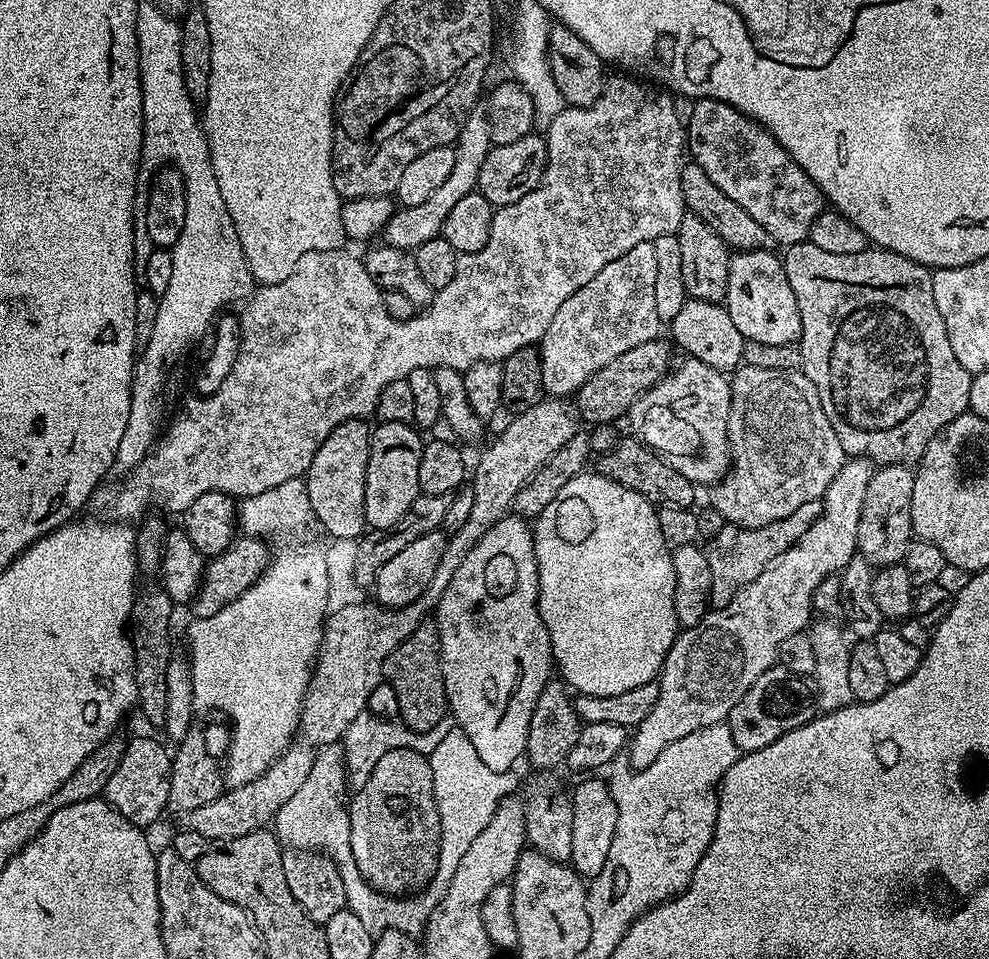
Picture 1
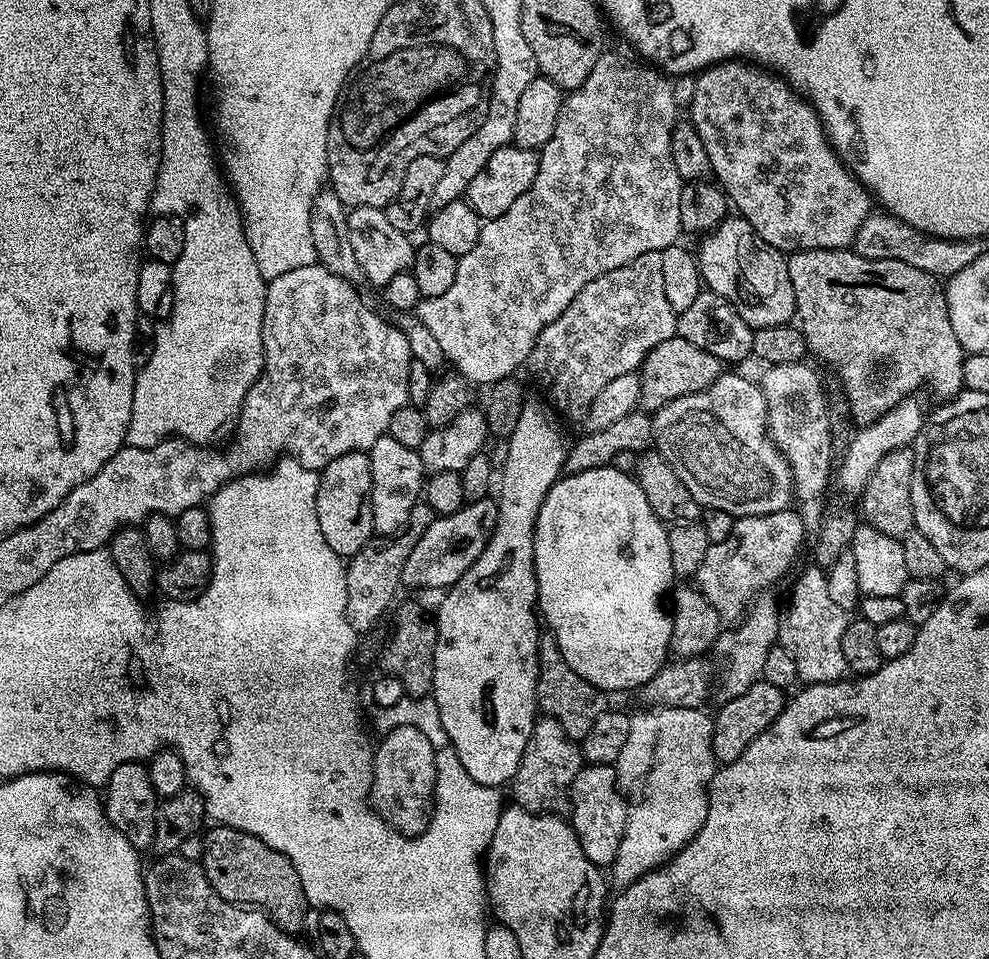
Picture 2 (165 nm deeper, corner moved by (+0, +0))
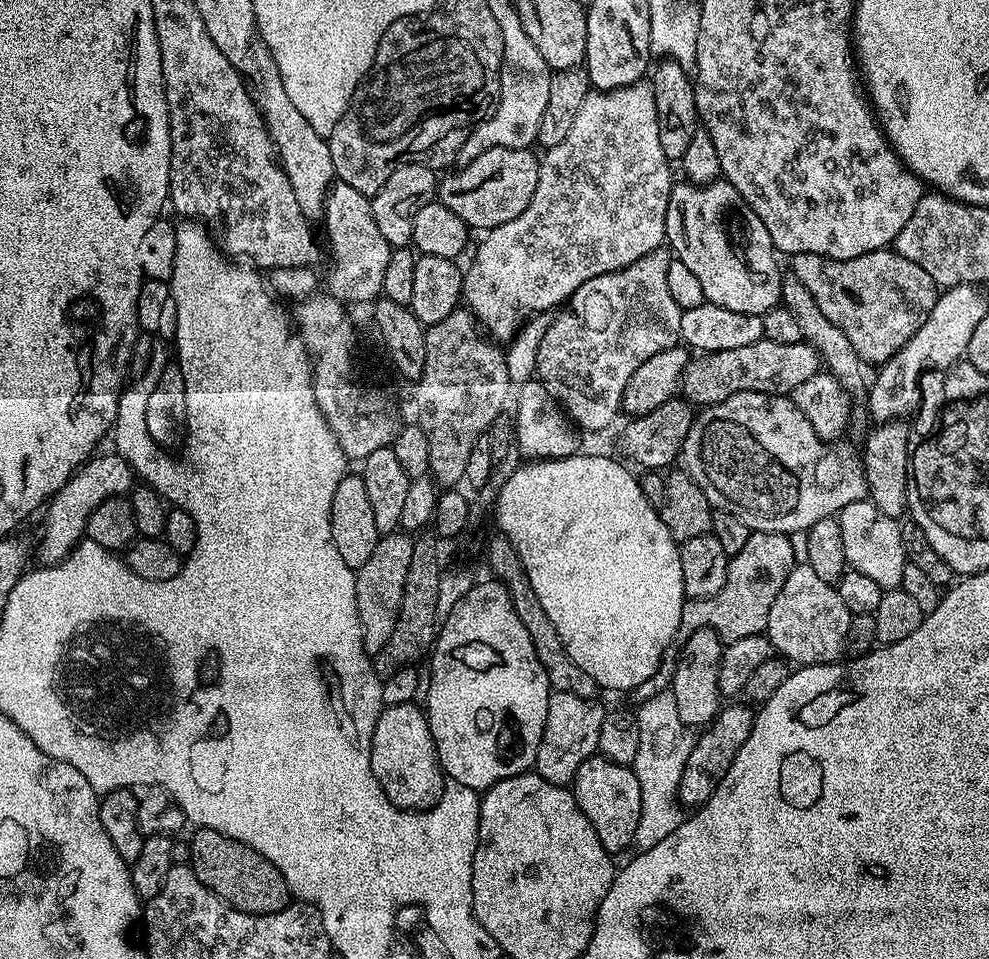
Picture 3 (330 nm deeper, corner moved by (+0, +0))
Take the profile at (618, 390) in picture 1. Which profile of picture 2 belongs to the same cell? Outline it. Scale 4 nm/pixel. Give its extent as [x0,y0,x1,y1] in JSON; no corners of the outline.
[639,334,725,414]

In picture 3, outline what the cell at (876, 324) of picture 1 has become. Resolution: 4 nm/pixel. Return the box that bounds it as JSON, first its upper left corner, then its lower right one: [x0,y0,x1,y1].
[791,248,938,366]

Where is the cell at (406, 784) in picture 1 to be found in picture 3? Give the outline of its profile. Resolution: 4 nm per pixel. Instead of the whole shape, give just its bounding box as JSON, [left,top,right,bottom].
[370,703,446,812]

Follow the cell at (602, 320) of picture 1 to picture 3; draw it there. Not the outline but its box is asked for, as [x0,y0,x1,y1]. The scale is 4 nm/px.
[535,246,683,432]

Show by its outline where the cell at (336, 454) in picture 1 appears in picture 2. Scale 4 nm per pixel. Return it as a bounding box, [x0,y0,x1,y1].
[318,452,373,558]

